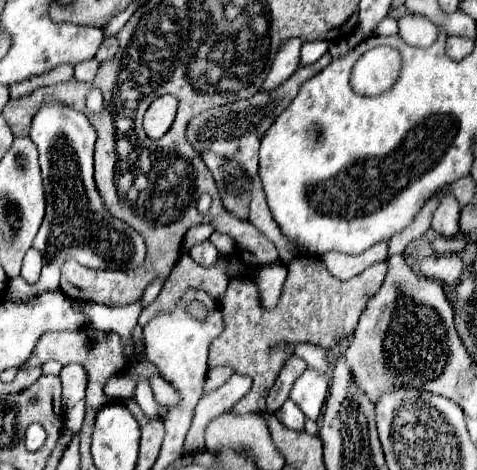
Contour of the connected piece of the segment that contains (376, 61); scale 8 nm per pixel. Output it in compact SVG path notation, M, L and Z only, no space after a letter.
M378 46L368 50L354 66L352 88L364 96L376 96L392 88L400 72L400 54L394 48Z

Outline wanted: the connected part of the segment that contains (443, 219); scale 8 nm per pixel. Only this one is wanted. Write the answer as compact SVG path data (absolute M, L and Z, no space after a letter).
M446 196L432 218L432 228L444 236L456 236L460 232L460 204L454 196Z

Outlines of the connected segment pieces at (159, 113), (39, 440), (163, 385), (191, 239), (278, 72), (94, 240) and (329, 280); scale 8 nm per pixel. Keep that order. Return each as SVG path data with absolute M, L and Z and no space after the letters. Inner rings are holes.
M172 94L160 96L156 98L146 116L144 116L144 130L150 138L160 138L168 132L168 128L172 126L174 118L176 118L176 108L178 108L178 100Z
M32 424L26 432L26 448L28 450L40 450L44 446L46 438L48 438L46 430L40 424Z
M154 376L150 380L150 386L154 390L154 396L156 396L158 404L162 404L162 406L178 406L180 404L180 396L178 396L176 388L172 388L164 378Z
M208 222L190 228L190 230L186 232L186 238L184 238L184 240L186 240L186 252L188 252L192 246L196 246L196 244L204 242L206 238L210 238L212 232L214 232L214 228L212 228L212 224L208 224Z
M288 38L280 44L262 90L270 90L270 88L280 86L282 80L288 80L288 76L292 76L292 72L296 72L296 68L300 66L302 44L304 44L304 38L292 38L292 40Z
M50 104L50 106L40 108L40 112L36 114L32 128L30 128L30 138L38 146L38 152L40 152L40 168L42 168L44 190L46 190L46 216L40 226L40 232L34 240L34 248L40 250L44 256L44 268L42 268L40 280L36 284L26 284L24 278L10 280L6 294L12 298L12 302L20 302L20 300L38 296L42 292L60 290L60 268L66 262L66 258L74 258L80 264L84 264L88 268L96 268L96 270L138 268L146 258L146 242L138 232L134 232L134 228L130 228L116 216L112 216L110 210L102 202L102 196L94 182L94 158L92 156L94 156L96 132L94 132L90 120L82 112L64 108L60 104Z
M296 258L288 264L288 278L284 282L284 288L282 288L280 300L278 300L279 304L273 309L262 306L258 286L250 276L232 278L230 284L228 284L226 296L220 302L225 328L222 334L212 341L208 355L209 368L229 366L235 373L252 378L252 390L232 408L232 412L234 414L264 412L264 398L266 398L268 390L272 388L276 376L280 374L284 362L292 356L292 348L296 344L308 342L308 344L316 344L316 346L326 348L326 350L332 350L332 348L344 344L354 334L358 318L366 310L368 300L380 290L384 276L386 276L386 270L388 270L386 262L376 262L370 268L366 268L362 274L342 282L328 272L328 268L324 266L322 260L318 260L318 258ZM282 341L288 344L288 348L283 350L277 346Z

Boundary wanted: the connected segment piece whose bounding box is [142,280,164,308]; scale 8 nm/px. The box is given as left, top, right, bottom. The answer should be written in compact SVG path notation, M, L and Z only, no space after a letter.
M154 280L146 290L144 290L144 296L142 296L142 308L146 308L148 304L152 304L154 302L154 298L160 294L160 290L162 290L162 280Z

